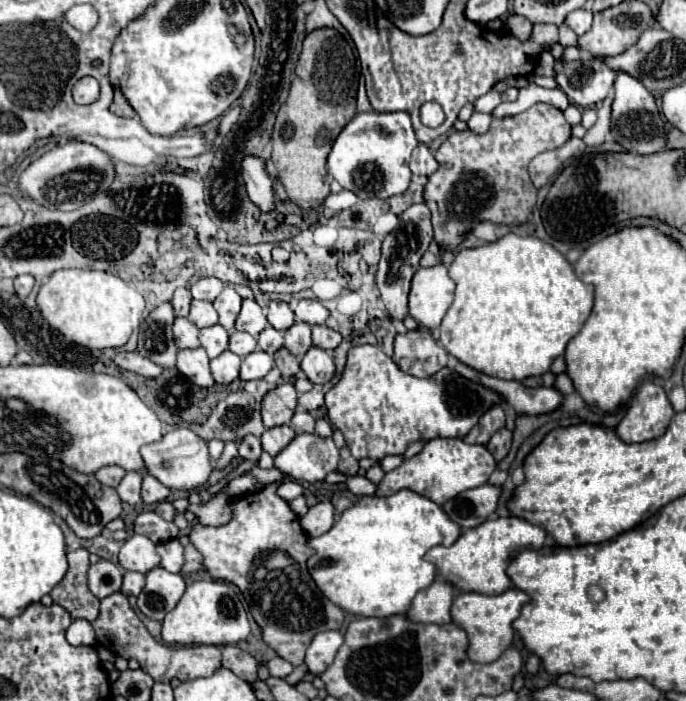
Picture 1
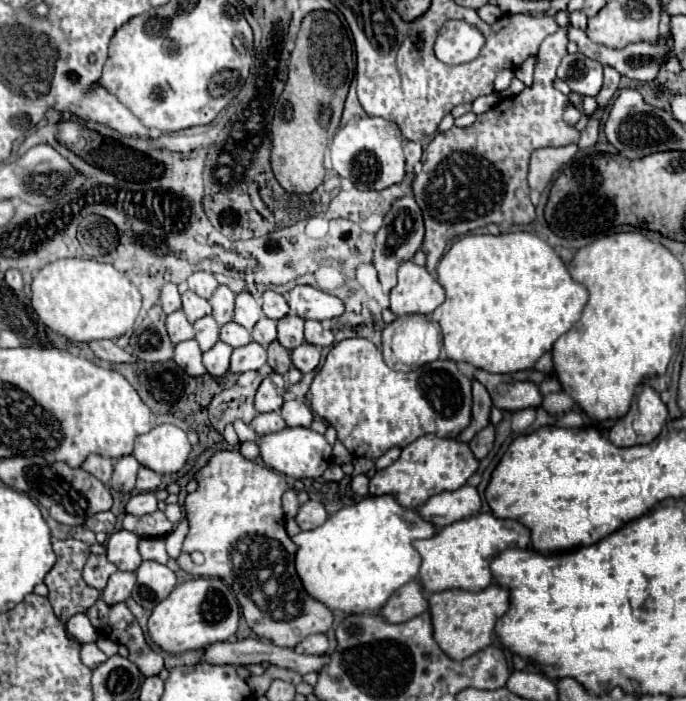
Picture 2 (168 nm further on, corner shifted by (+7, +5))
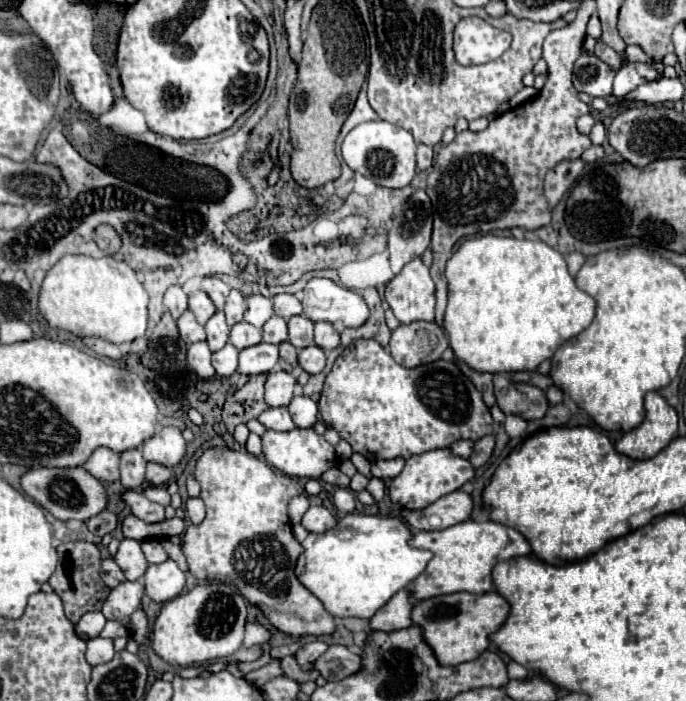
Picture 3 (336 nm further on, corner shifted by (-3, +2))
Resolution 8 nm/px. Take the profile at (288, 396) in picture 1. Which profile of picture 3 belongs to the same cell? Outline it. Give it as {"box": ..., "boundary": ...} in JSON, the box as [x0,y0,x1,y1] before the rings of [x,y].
{"box":[266,372,296,406],"boundary":[[[270,372],[266,380],[266,404],[268,406],[288,406],[292,400],[296,378],[290,372]]]}

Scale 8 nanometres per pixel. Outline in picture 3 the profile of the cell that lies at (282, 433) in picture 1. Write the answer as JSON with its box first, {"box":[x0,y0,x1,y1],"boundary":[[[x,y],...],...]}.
{"box":[258,408,294,430],"boundary":[[[268,408],[266,412],[262,412],[262,416],[258,416],[258,420],[270,428],[270,430],[294,430],[294,422],[292,416],[288,414],[288,408]]]}

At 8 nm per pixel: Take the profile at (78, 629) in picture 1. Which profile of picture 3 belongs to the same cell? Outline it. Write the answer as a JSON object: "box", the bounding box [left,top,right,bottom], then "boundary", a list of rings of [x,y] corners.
{"box":[76,612,106,638],"boundary":[[[86,612],[76,624],[76,634],[82,638],[94,638],[102,632],[104,624],[106,624],[106,618],[102,612]]]}

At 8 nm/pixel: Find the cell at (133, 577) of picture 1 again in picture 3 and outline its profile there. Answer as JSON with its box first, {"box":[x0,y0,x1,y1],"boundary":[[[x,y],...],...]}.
{"box":[102,582,144,622],"boundary":[[[122,582],[106,598],[102,614],[106,616],[106,620],[124,622],[140,606],[142,596],[144,596],[144,586],[140,582]]]}

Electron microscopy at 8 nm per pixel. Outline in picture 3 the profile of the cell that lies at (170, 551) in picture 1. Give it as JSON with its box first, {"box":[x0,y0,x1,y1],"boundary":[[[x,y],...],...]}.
{"box":[142,540,168,564],"boundary":[[[144,540],[142,542],[142,552],[144,552],[148,564],[160,564],[168,558],[168,554],[164,552],[164,548],[160,546],[158,540]]]}

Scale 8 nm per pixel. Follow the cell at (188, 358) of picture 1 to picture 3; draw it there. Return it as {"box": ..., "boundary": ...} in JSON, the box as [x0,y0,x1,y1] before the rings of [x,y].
{"box":[186,342,216,378],"boundary":[[[196,342],[196,344],[192,344],[192,346],[188,348],[188,358],[186,358],[186,362],[190,364],[190,368],[192,368],[200,378],[212,378],[216,372],[214,372],[214,368],[212,368],[212,364],[210,364],[210,356],[212,356],[212,352],[210,352],[208,344],[206,344],[206,342]]]}

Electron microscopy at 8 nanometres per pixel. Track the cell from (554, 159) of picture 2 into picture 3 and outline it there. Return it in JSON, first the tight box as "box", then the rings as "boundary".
{"box":[544,158,584,208],"boundary":[[[580,158],[578,160],[564,160],[554,170],[550,170],[546,174],[544,196],[550,204],[550,208],[554,208],[576,186],[576,182],[580,180],[582,168],[584,168],[584,162]]]}

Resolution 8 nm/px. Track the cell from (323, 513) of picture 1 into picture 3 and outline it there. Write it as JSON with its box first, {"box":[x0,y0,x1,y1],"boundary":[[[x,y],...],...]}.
{"box":[302,506,336,532],"boundary":[[[310,506],[302,518],[302,526],[308,532],[326,532],[334,528],[334,524],[336,524],[336,516],[324,506]]]}

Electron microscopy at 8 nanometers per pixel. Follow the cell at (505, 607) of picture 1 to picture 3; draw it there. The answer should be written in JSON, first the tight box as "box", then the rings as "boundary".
{"box":[412,590,508,666],"boundary":[[[494,590],[480,596],[470,592],[454,592],[416,602],[412,608],[412,624],[422,628],[422,636],[426,636],[426,644],[434,648],[438,662],[450,666],[476,660],[490,644],[488,636],[506,622],[508,612],[508,602]]]}

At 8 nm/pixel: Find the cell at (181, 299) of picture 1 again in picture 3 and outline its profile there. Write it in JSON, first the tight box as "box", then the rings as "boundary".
{"box":[164,286,188,318],"boundary":[[[170,286],[164,294],[164,306],[168,308],[168,312],[176,318],[182,316],[182,312],[188,308],[188,296],[184,294],[184,290],[180,286]]]}

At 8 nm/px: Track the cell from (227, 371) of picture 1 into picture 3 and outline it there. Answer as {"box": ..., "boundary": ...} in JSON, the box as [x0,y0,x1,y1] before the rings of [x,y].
{"box":[212,342,238,376],"boundary":[[[228,342],[222,350],[212,354],[212,366],[218,376],[232,376],[238,368],[238,350]]]}

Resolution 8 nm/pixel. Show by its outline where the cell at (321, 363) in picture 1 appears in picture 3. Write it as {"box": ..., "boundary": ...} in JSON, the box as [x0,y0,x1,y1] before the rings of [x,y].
{"box":[298,346,326,374],"boundary":[[[308,346],[308,348],[302,348],[298,352],[298,364],[304,372],[308,374],[318,374],[324,370],[324,364],[326,364],[326,356],[324,356],[324,350],[318,348],[318,346]]]}

